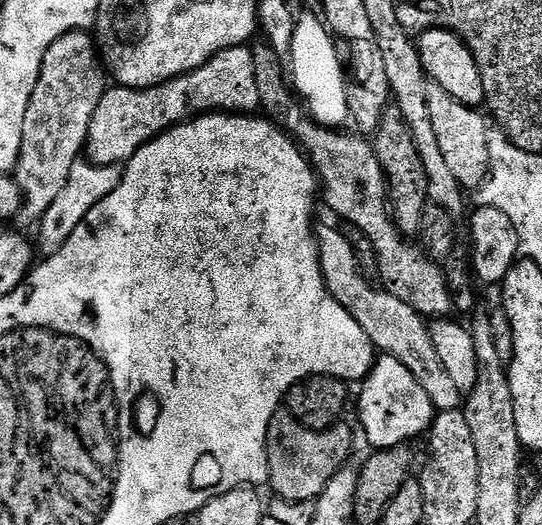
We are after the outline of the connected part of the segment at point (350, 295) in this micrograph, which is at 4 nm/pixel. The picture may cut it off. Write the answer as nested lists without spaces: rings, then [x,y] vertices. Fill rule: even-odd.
[[[319,228],[318,242],[320,264],[329,293],[356,318],[358,325],[362,325],[377,352],[392,355],[402,361],[402,365],[406,365],[406,369],[414,373],[422,389],[426,389],[437,412],[457,410],[462,403],[462,393],[456,388],[454,381],[450,381],[450,373],[446,373],[442,361],[438,359],[425,316],[420,315],[410,305],[398,301],[398,297],[390,292],[368,284],[367,277],[360,272],[360,263],[356,260],[356,251],[352,248],[351,241],[338,228]]]

